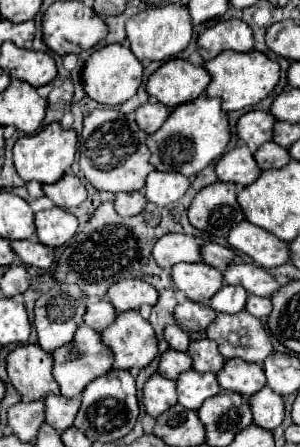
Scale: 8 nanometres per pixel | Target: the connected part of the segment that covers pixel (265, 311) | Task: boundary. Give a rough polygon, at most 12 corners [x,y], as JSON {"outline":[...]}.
{"outline":[[250,295],[246,311],[258,319],[272,313],[268,297]]}

